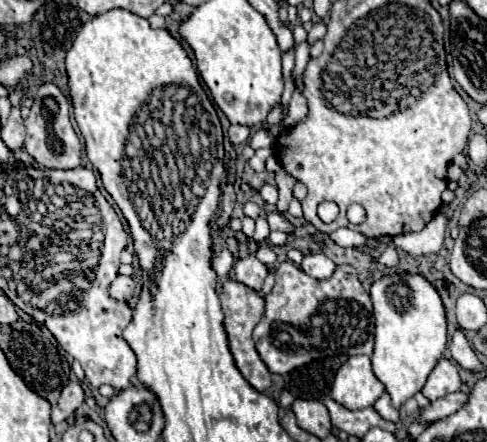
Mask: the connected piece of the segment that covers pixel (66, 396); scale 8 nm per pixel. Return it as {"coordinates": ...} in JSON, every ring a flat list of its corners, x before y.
{"coordinates":[[68,383,58,399,56,409,52,409,52,423,62,423,66,421,70,415,74,415,74,411,78,407,82,407,84,403,84,389,80,383]]}

